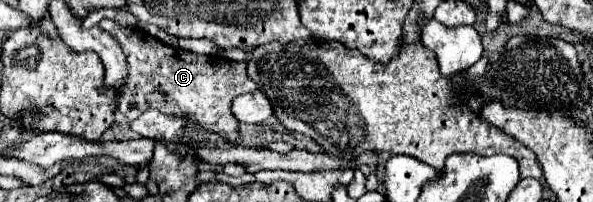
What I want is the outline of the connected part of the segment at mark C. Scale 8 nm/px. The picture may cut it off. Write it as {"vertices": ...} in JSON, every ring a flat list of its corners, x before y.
{"vertices":[[103,19,99,27,107,29,127,55,129,75,119,95,119,111,129,121,137,119,147,109,157,109,165,115,185,117,189,125,199,125,207,131,219,133,233,145,239,143,239,121,229,113,229,103,233,97,257,89,257,83,245,73,245,63,229,61,219,55,195,55,179,47,169,47,141,29,121,27,109,19]]}

